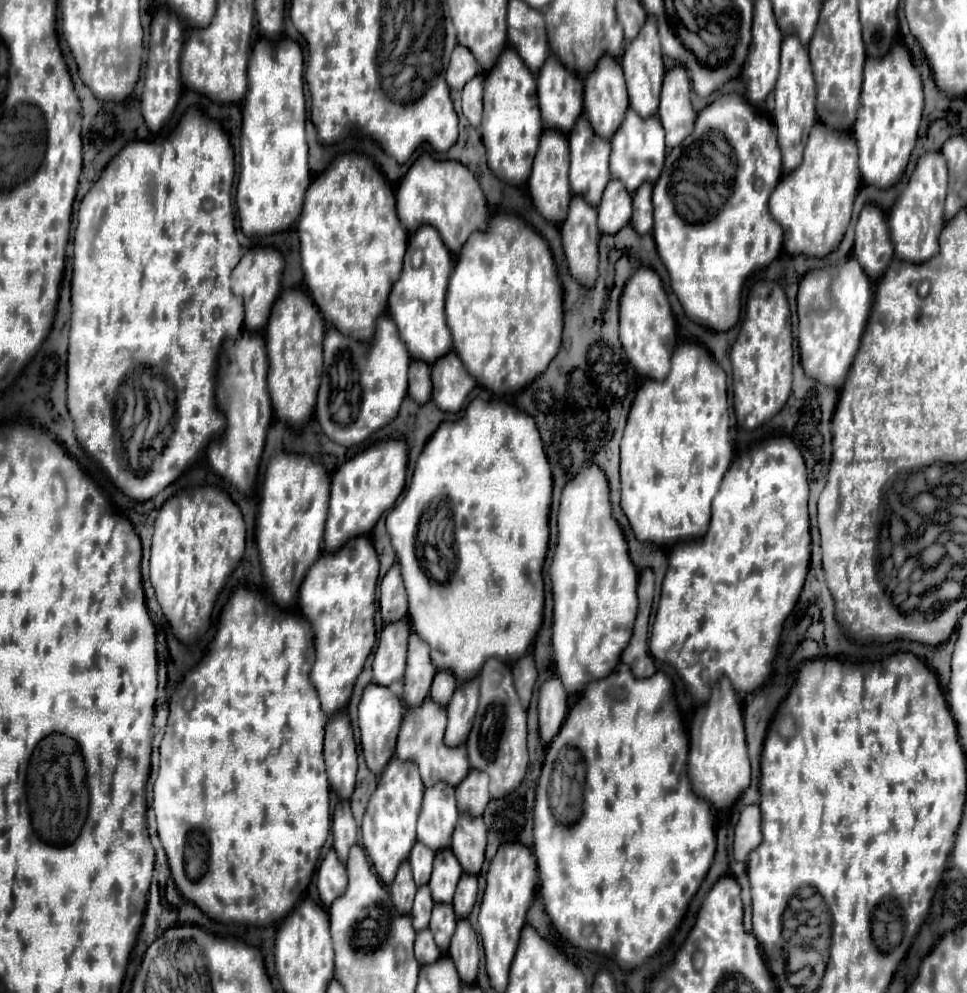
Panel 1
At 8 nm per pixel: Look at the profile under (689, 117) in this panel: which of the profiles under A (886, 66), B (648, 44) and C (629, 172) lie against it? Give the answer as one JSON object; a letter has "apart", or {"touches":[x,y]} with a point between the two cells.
{"A":"apart","B":{"touches":[660,93]},"C":{"touches":[664,132]}}

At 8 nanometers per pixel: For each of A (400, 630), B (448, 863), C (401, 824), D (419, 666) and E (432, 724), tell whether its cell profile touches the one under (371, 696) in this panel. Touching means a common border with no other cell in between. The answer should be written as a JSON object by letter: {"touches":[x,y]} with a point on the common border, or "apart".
{"A":{"touches":[382,685]},"B":"apart","C":{"touches":[385,767]},"D":{"touches":[402,700]},"E":{"touches":[398,733]}}

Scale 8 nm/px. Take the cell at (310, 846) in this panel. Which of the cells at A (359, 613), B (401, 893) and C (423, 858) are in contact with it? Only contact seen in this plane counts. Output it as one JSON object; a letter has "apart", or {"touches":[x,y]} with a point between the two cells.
{"A":{"touches":[313,663]},"B":"apart","C":"apart"}

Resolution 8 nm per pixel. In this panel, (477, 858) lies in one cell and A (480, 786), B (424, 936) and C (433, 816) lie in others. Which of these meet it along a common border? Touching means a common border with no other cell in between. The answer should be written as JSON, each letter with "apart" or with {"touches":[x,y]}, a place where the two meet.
{"A":{"touches":[470,815]},"B":"apart","C":{"touches":[453,831]}}

